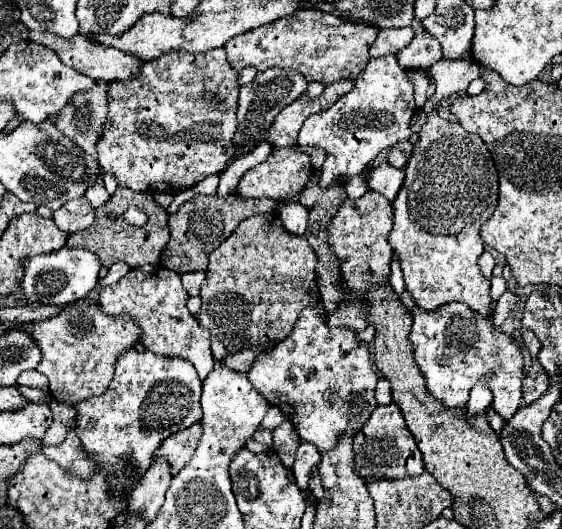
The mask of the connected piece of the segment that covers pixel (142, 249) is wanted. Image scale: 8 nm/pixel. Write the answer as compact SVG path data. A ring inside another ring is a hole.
M118 187L112 199L96 209L96 219L90 229L84 229L82 233L72 233L68 237L66 245L84 247L92 253L96 253L104 267L114 265L116 261L124 261L130 265L130 269L142 267L146 263L160 263L160 255L168 243L168 211L160 207L152 193L136 193L126 187ZM128 207L138 207L148 215L148 221L140 227L134 227L124 221L124 213Z

